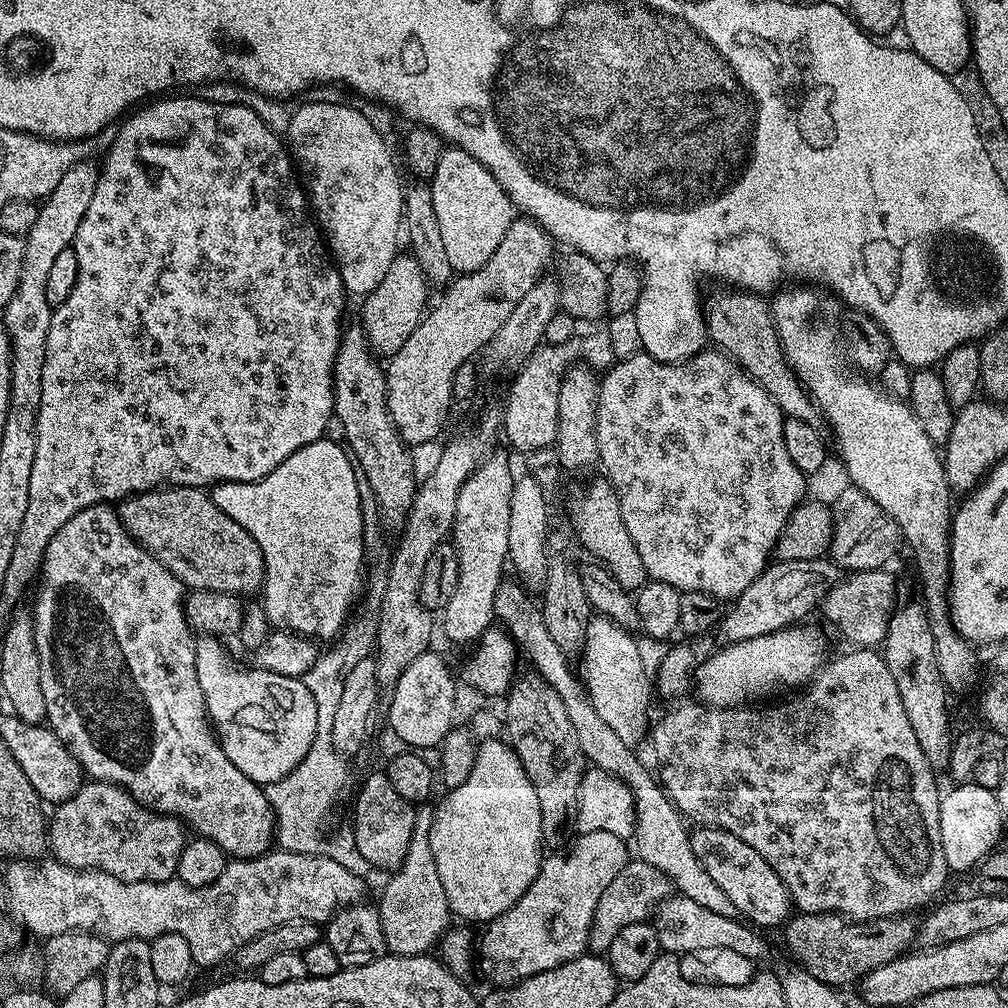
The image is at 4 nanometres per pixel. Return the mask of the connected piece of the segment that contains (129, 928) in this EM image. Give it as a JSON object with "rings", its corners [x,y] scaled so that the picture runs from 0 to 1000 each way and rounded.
{"rings":[[[267,843],[261,849],[227,852],[220,871],[203,881],[189,881],[180,873],[138,873],[126,877],[107,865],[70,861],[55,851],[44,851],[35,859],[31,853],[13,854],[4,865],[4,897],[39,931],[57,929],[68,923],[86,923],[108,935],[153,932],[157,927],[181,927],[188,935],[191,957],[206,960],[221,948],[229,949],[245,933],[264,923],[300,913],[320,914],[358,892],[362,874],[320,847],[305,849],[295,845]]]}

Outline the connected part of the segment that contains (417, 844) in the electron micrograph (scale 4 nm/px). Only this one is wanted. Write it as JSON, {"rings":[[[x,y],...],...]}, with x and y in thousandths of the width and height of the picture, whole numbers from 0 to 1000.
{"rings":[[[421,798],[414,803],[411,826],[403,850],[383,877],[373,902],[379,915],[382,941],[390,948],[418,948],[426,945],[445,920],[448,908],[442,895],[435,859],[427,840],[431,804]]]}

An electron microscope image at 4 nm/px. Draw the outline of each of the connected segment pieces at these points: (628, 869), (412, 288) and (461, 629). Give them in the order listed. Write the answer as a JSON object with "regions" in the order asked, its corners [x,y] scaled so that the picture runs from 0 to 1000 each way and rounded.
{"regions":[[[[624,852],[615,868],[609,871],[609,875],[605,875],[603,882],[597,887],[594,899],[591,900],[587,926],[583,932],[584,941],[591,946],[602,945],[605,935],[609,935],[609,927],[613,927],[617,919],[638,914],[639,904],[650,906],[668,888],[668,885],[669,878],[660,865],[645,859],[640,853]]],[[[397,252],[391,260],[387,260],[383,276],[379,276],[379,280],[375,280],[375,284],[371,284],[371,288],[359,298],[361,302],[359,322],[365,333],[365,341],[371,350],[381,355],[388,355],[393,352],[399,339],[403,339],[403,335],[411,331],[427,302],[425,287],[427,287],[425,276],[410,253]]],[[[492,446],[480,453],[480,459],[464,473],[463,478],[460,479],[458,486],[454,490],[454,498],[452,499],[452,518],[448,521],[446,536],[447,539],[451,541],[453,558],[456,560],[456,564],[454,565],[453,580],[450,581],[450,587],[446,591],[444,599],[438,604],[438,610],[440,610],[440,627],[452,639],[464,639],[467,635],[468,638],[475,636],[476,632],[484,626],[486,620],[489,618],[490,612],[492,611],[492,590],[496,584],[496,577],[498,570],[500,569],[498,567],[500,563],[502,564],[502,557],[504,554],[504,535],[506,534],[506,498],[508,497],[509,479],[510,471],[508,472],[508,464],[504,461],[503,450]]]]}

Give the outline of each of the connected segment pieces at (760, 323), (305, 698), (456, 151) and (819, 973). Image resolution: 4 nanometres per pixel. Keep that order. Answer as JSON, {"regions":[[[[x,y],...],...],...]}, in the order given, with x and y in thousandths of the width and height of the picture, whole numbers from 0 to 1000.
{"regions":[[[[741,288],[722,289],[726,290],[706,290],[699,298],[697,295],[696,309],[701,336],[711,337],[715,341],[711,342],[750,380],[755,381],[775,406],[785,407],[790,411],[801,410],[802,401],[804,405],[804,394],[778,356],[770,323],[766,319],[767,307],[762,306],[761,300],[758,299],[761,297],[757,293]]],[[[202,632],[193,636],[194,668],[198,683],[204,691],[204,701],[212,725],[220,744],[240,768],[244,768],[252,777],[265,780],[284,772],[304,752],[308,736],[312,736],[313,727],[313,697],[301,674],[282,672],[280,669],[260,665],[256,669],[230,669],[230,659],[218,647],[206,647],[211,632]]],[[[451,145],[441,146],[437,160],[427,180],[432,215],[435,216],[436,229],[439,243],[442,244],[446,264],[453,271],[469,270],[479,264],[494,248],[494,240],[502,236],[502,228],[510,217],[508,197],[498,188],[498,185],[462,149]]],[[[832,907],[816,908],[783,912],[780,922],[782,921],[782,940],[794,951],[793,957],[797,963],[817,976],[834,978],[833,976],[841,976],[844,972],[852,973],[871,962],[871,958],[879,958],[906,939],[907,921],[905,925],[901,911],[850,915]]]]}

